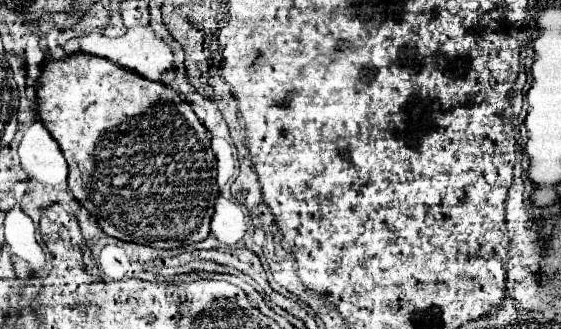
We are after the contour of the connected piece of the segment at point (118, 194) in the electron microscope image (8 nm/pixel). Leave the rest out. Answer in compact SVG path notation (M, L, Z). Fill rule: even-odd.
M70 54L60 60L48 58L40 64L40 76L34 84L36 90L36 104L38 104L38 118L46 126L46 130L52 134L52 138L58 142L66 162L68 162L68 184L74 194L74 198L96 218L98 226L104 230L104 234L114 236L118 240L136 242L136 244L148 244L154 248L178 248L186 246L198 240L204 240L210 234L210 220L214 214L214 200L218 196L218 184L216 184L216 158L210 150L210 142L206 138L206 128L196 118L194 110L188 102L182 100L180 94L176 94L170 86L164 86L160 82L142 78L140 74L134 74L130 70L124 70L110 62L108 58L94 56L94 54Z

